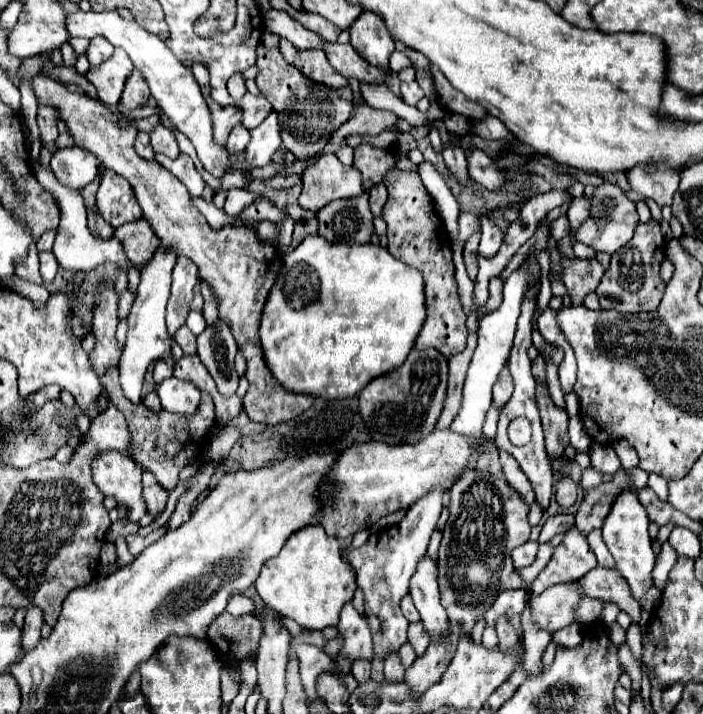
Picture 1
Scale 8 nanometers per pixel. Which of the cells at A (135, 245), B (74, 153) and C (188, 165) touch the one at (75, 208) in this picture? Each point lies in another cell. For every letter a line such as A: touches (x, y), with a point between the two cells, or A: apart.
A: touches (122, 249)
B: touches (61, 182)
C: apart

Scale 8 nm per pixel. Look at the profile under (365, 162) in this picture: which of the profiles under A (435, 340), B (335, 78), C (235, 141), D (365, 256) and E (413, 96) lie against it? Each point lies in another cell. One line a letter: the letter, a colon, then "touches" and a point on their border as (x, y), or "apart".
A: touches (386, 172)
B: apart
C: apart
D: apart
E: apart

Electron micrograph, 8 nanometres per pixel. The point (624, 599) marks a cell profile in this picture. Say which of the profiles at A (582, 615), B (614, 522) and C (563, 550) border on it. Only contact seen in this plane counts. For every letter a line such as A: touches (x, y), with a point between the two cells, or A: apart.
A: touches (594, 597)
B: touches (627, 584)
C: touches (587, 572)

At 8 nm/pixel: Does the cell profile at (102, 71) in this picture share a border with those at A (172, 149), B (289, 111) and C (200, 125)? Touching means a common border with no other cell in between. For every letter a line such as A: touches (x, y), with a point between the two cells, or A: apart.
A: apart
B: apart
C: touches (127, 54)

